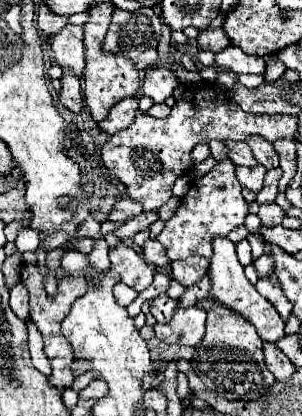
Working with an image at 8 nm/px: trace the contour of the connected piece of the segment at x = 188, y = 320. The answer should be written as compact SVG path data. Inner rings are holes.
M178 307L172 321L156 323L156 337L164 343L180 343L196 347L204 337L204 309L200 307Z

